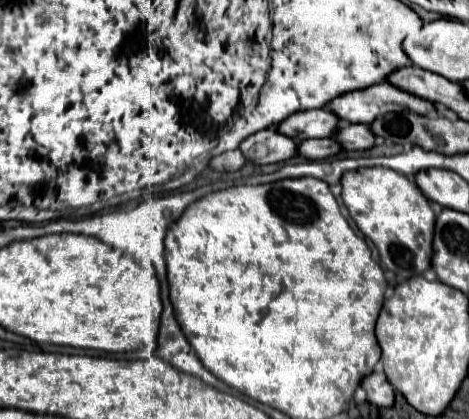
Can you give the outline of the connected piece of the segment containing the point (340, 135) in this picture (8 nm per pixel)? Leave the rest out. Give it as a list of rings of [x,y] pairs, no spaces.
[[[344,124],[334,136],[344,150],[370,150],[376,144],[368,124]]]

